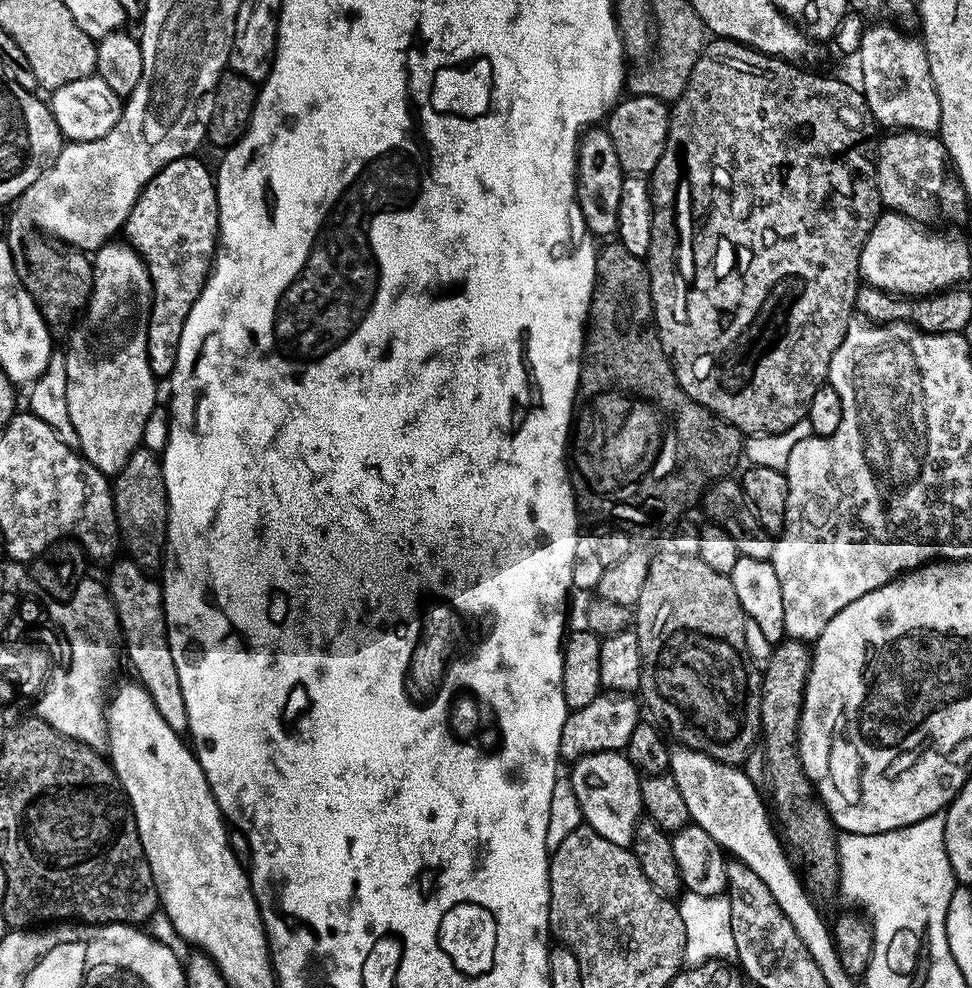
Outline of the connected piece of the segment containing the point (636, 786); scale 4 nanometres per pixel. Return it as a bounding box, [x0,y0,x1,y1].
[571,751,642,848]

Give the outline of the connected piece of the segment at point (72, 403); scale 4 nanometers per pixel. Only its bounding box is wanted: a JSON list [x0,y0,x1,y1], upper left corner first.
[63,242,158,474]

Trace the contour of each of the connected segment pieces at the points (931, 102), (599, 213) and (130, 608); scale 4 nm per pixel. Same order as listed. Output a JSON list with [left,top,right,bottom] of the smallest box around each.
[[856,22,941,134],[576,126,626,238],[106,558,187,733]]

